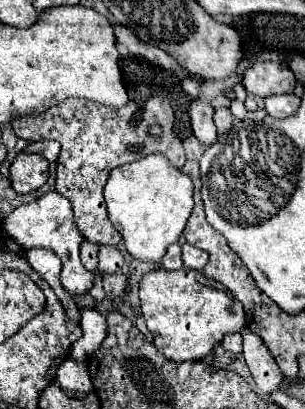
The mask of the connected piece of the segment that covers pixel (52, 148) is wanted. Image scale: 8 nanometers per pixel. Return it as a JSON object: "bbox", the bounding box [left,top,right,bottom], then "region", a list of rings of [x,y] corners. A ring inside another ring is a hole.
{"bbox":[26,140,60,162],"region":[[[50,140],[30,142],[30,144],[26,146],[26,152],[42,154],[48,162],[56,162],[56,160],[58,160],[58,154],[60,154],[60,144],[58,144],[58,142],[50,142]]]}

